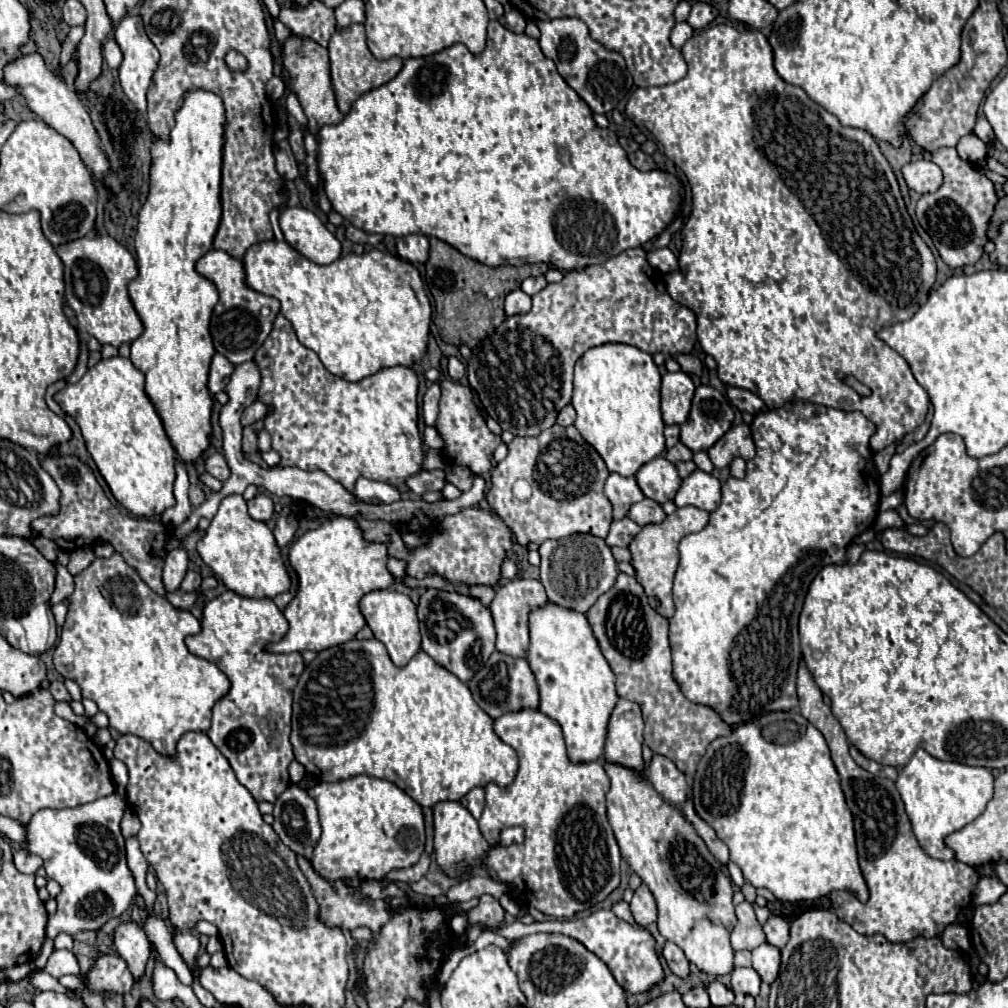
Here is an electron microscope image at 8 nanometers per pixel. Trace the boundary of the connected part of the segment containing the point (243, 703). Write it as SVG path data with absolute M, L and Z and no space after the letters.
M224 592L210 600L204 606L202 616L202 630L196 636L186 638L186 646L194 656L200 656L204 660L210 660L214 664L220 664L218 668L228 676L230 680L230 692L214 706L212 710L212 726L208 730L208 738L212 744L228 758L238 782L250 790L254 800L260 802L276 802L278 796L288 788L288 764L294 760L292 744L290 744L290 714L292 714L292 690L304 670L304 658L300 652L294 654L274 654L264 650L272 642L280 642L288 632L288 622L278 610L278 606L264 598L264 600L252 600L242 598L234 592Z

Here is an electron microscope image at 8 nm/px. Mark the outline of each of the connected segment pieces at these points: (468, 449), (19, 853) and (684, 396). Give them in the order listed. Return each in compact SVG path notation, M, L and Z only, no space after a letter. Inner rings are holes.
M444 380L442 384L442 398L440 398L440 412L436 426L446 442L444 456L450 464L462 464L474 470L474 474L484 474L490 470L490 456L496 450L496 446L502 442L500 436L494 436L480 412L476 410L472 402L472 392L468 386L462 386L452 380Z
M20 848L14 852L14 864L22 874L36 874L36 870L42 866L42 858L28 852L26 848Z
M678 370L662 376L662 418L666 424L682 424L688 418L694 396L692 378Z

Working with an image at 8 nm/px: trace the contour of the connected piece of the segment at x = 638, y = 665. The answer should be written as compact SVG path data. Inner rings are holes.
M622 572L618 574L616 584L586 612L586 618L604 658L618 678L616 692L642 708L642 718L646 724L644 744L656 754L670 758L686 776L692 776L708 744L722 734L730 734L732 728L716 710L690 702L682 694L672 676L668 620L648 606L644 588L638 584L638 580Z

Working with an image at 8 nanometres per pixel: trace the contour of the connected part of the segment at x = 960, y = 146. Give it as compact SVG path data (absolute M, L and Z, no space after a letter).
M970 132L970 134L960 138L960 142L956 144L956 152L962 160L976 162L976 160L982 160L986 156L986 144L974 132Z

